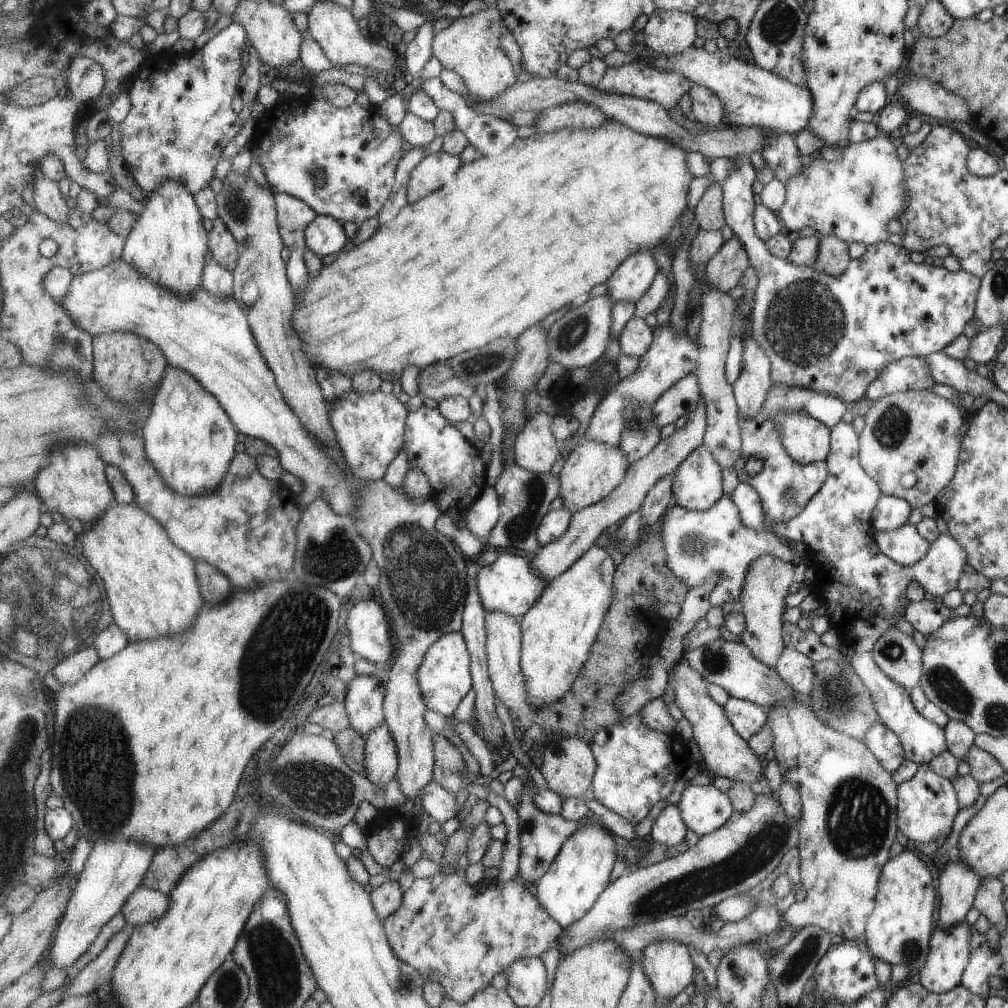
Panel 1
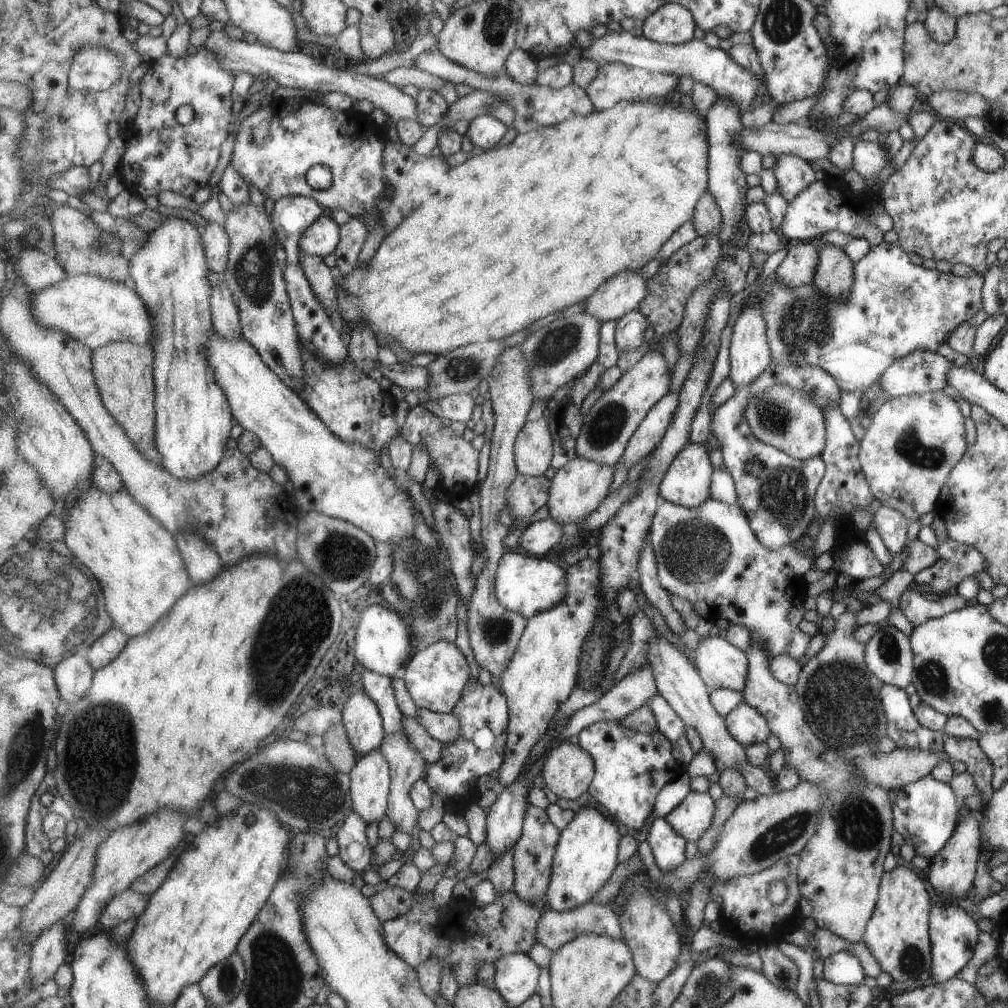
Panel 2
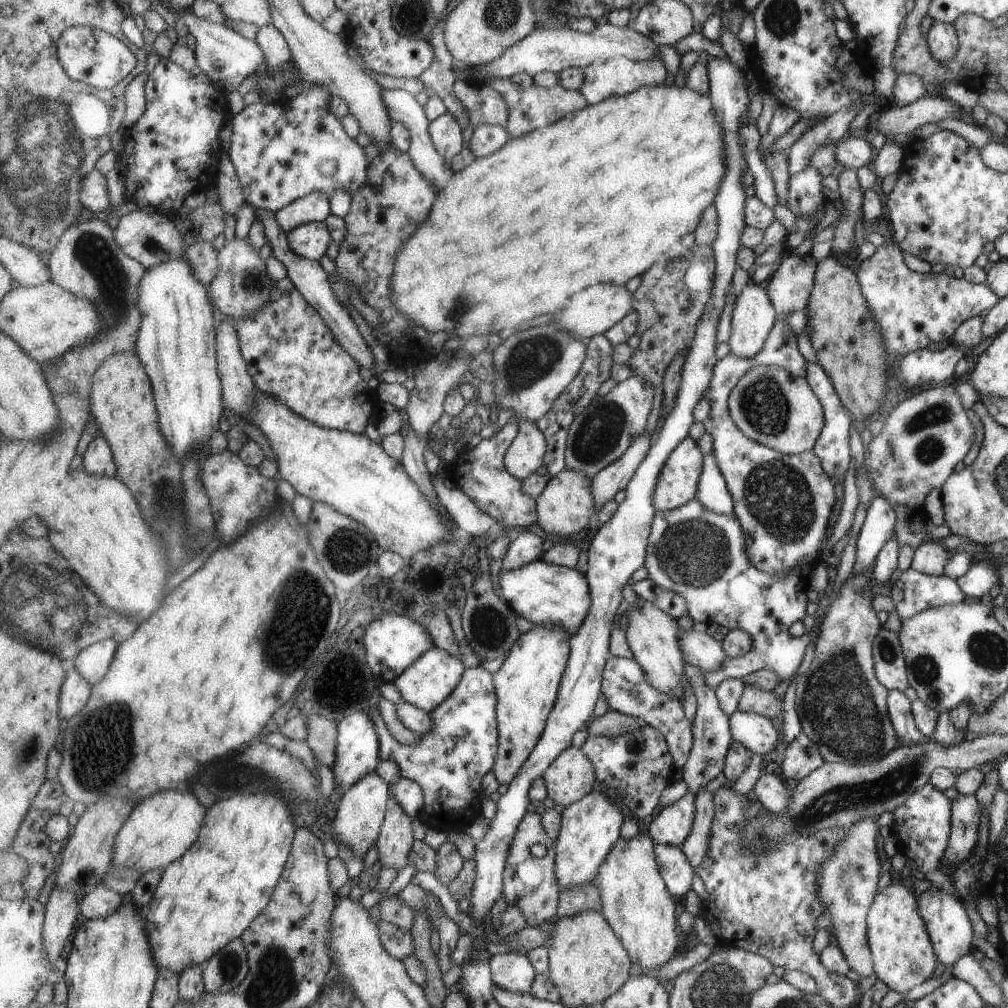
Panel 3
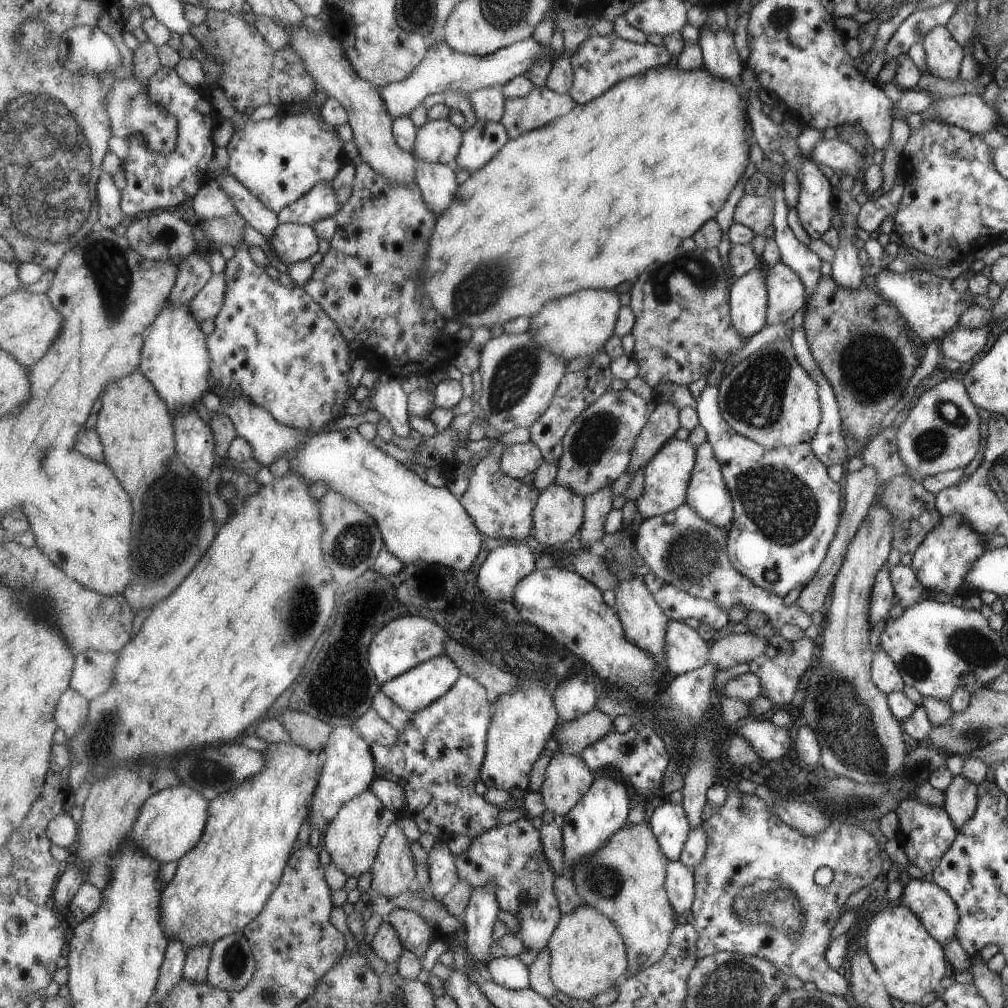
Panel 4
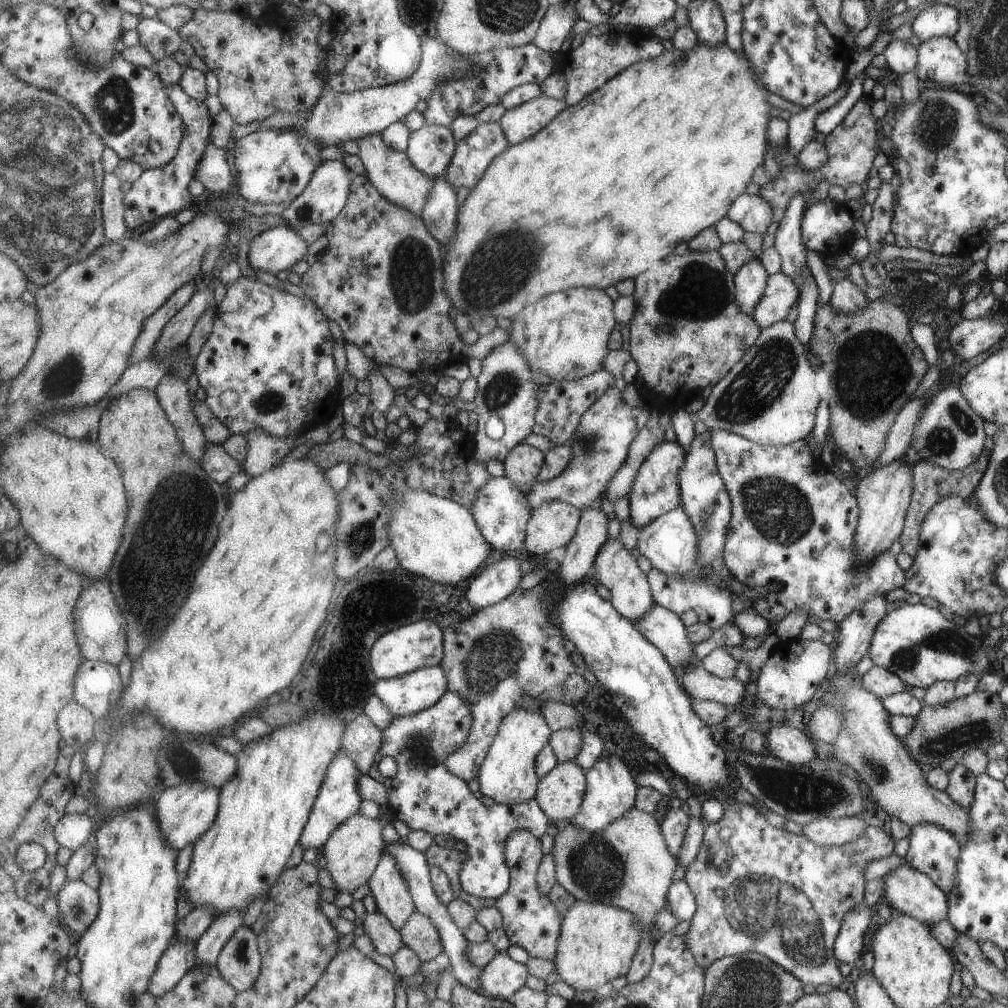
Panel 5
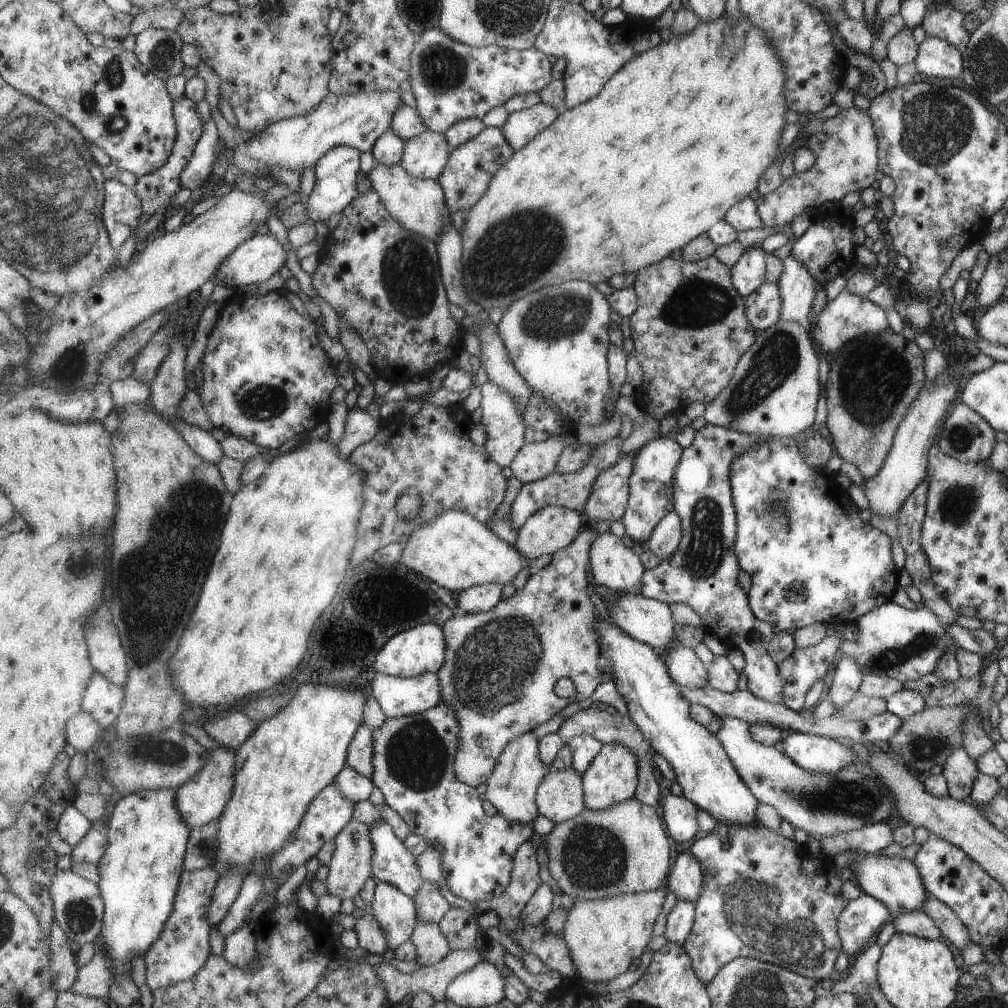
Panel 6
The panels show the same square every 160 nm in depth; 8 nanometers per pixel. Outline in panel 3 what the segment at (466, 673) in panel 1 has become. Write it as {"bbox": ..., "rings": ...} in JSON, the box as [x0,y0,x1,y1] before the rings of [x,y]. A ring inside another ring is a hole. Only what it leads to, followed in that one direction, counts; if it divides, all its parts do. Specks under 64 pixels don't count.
{"bbox":[393,646,465,713],"rings":[[[435,646],[419,657],[401,677],[393,682],[393,685],[398,688],[403,700],[418,706],[425,712],[432,713],[442,702],[447,700],[447,697],[453,694],[465,672],[463,660]]]}

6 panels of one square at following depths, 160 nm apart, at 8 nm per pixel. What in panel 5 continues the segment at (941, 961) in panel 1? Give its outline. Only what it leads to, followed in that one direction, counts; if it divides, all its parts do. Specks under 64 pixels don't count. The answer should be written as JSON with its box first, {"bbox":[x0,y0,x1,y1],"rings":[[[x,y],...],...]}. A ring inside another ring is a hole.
{"bbox":[881,863,949,925],"rings":[[[907,863],[896,867],[882,876],[883,894],[881,902],[885,902],[893,912],[903,913],[919,922],[934,925],[937,921],[946,920],[949,903],[944,892],[926,874],[915,870]]]}

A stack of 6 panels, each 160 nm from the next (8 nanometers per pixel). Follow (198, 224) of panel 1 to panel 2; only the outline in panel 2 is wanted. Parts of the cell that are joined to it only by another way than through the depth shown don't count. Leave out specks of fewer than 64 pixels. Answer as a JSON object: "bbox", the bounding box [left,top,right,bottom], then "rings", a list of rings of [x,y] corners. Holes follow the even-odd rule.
{"bbox":[130,217,234,481],"rings":[[[169,217],[161,228],[149,233],[150,237],[147,244],[141,249],[137,255],[131,257],[130,271],[131,280],[134,289],[137,291],[143,302],[145,302],[148,308],[151,320],[153,322],[153,334],[151,346],[155,351],[155,370],[154,377],[156,382],[156,443],[158,444],[159,452],[162,454],[162,463],[164,468],[167,469],[172,475],[175,475],[180,479],[187,479],[188,481],[201,478],[203,475],[209,474],[218,464],[223,460],[224,454],[227,450],[227,442],[231,438],[231,428],[233,428],[234,414],[231,410],[230,402],[228,401],[226,392],[219,386],[216,381],[216,374],[214,366],[210,363],[208,357],[208,350],[210,344],[210,338],[214,332],[214,314],[211,308],[212,289],[209,284],[209,270],[208,260],[206,257],[205,245],[202,239],[202,233],[197,227],[187,220]]]}

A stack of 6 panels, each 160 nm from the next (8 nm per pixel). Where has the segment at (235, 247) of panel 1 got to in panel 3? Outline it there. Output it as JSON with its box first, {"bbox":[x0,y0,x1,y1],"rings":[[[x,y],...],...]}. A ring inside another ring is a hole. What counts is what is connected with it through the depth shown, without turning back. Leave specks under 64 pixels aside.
{"bbox":[184,241,219,287],"rings":[[[197,241],[186,249],[184,258],[193,267],[195,278],[208,287],[219,274],[219,250],[213,248],[211,241]]]}

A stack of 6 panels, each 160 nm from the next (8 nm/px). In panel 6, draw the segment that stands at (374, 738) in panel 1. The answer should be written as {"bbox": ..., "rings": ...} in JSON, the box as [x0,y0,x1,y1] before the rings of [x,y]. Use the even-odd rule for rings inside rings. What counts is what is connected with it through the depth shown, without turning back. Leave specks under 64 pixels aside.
{"bbox":[326,819,374,901],"rings":[[[354,819],[338,834],[336,843],[336,851],[329,864],[330,875],[326,883],[328,894],[344,901],[357,896],[363,885],[373,878],[374,842],[371,827]]]}

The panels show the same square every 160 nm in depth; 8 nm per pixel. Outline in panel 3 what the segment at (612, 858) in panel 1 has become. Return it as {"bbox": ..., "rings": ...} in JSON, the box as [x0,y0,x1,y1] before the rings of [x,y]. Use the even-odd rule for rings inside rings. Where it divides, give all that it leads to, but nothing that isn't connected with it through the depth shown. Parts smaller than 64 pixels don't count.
{"bbox":[556,790,625,888],"rings":[[[593,790],[586,797],[569,805],[562,812],[562,831],[556,840],[556,874],[565,888],[592,882],[600,866],[622,837],[625,816],[602,790]]]}

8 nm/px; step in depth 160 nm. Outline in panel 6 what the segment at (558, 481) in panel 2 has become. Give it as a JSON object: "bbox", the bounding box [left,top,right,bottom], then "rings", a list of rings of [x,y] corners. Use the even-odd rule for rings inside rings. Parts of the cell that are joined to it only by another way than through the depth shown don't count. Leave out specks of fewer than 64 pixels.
{"bbox":[515,506,586,562],"rings":[[[546,506],[522,526],[515,547],[531,562],[543,555],[554,555],[579,536],[586,522],[579,511]]]}

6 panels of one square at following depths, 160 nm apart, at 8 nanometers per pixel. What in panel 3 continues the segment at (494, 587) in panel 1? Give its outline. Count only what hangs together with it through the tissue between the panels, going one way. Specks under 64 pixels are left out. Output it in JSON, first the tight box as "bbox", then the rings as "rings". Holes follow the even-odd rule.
{"bbox":[498,559,592,636],"rings":[[[543,559],[503,573],[498,578],[499,594],[521,616],[533,625],[560,627],[572,636],[579,632],[590,614],[592,596],[587,576],[571,567],[549,564]]]}

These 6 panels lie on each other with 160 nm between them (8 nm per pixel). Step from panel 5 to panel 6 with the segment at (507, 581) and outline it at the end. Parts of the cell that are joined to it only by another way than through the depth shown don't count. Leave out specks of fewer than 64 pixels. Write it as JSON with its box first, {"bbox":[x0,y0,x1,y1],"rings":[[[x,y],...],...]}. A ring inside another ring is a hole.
{"bbox":[455,583,503,614],"rings":[[[485,583],[472,586],[455,594],[457,606],[455,612],[461,614],[478,613],[494,609],[503,598],[503,585]]]}

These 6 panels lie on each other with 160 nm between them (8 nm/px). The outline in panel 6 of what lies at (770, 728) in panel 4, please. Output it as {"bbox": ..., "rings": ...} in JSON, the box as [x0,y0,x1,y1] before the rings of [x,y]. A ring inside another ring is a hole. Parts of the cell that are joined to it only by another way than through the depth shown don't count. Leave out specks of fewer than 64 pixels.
{"bbox":[778,731,855,773],"rings":[[[790,731],[778,744],[793,764],[810,773],[837,773],[849,767],[855,754],[838,740]]]}

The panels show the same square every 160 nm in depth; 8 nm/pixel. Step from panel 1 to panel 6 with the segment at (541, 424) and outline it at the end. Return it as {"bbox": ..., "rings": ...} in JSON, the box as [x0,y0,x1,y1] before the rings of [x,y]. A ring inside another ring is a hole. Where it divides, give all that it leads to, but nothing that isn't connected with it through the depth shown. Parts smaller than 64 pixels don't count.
{"bbox":[511,434,568,484],"rings":[[[563,434],[543,442],[527,443],[511,463],[513,476],[523,484],[544,479],[556,472],[559,457],[568,446]]]}

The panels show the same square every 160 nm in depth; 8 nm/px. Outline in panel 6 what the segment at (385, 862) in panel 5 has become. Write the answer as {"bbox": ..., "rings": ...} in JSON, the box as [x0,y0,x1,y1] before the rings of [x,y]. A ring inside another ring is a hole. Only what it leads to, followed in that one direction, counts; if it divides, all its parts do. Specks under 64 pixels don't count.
{"bbox":[371,880,419,951],"rings":[[[377,880],[376,893],[371,904],[373,916],[381,923],[388,945],[394,951],[409,941],[419,923],[418,908],[412,895],[405,894],[392,884]]]}

